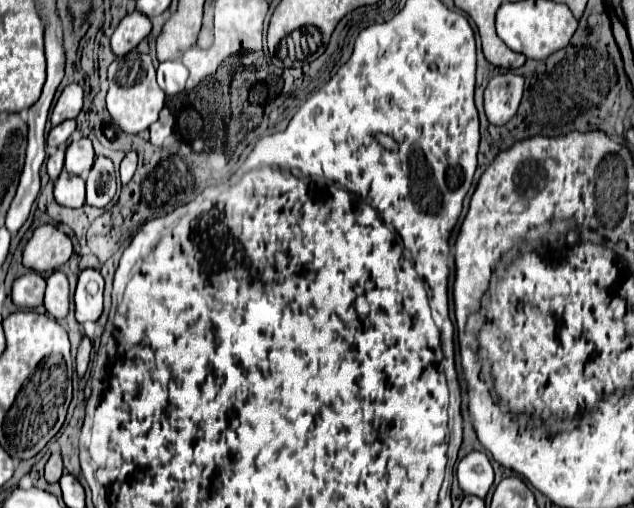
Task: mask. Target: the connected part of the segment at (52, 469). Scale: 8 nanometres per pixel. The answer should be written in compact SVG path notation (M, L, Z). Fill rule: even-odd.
M58 451L52 453L52 457L48 459L46 469L44 469L44 477L48 483L56 483L62 477L62 459L60 459Z

